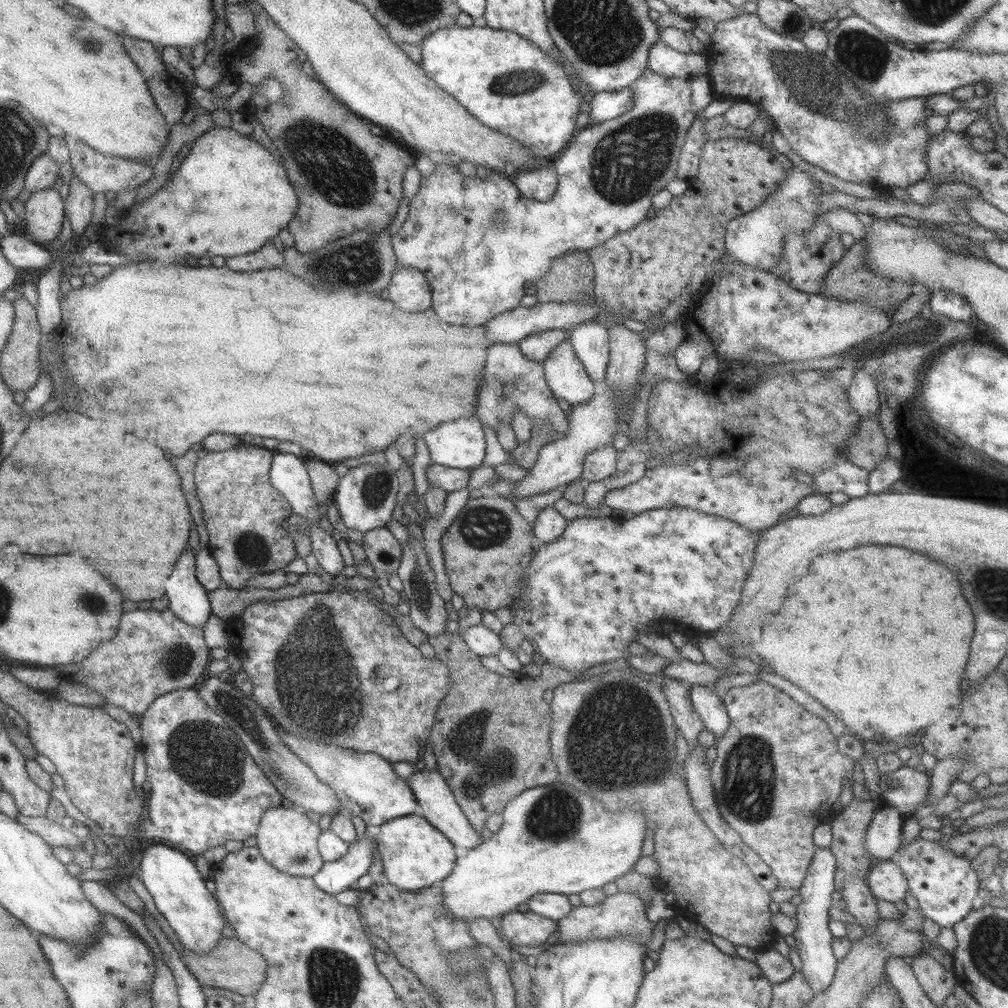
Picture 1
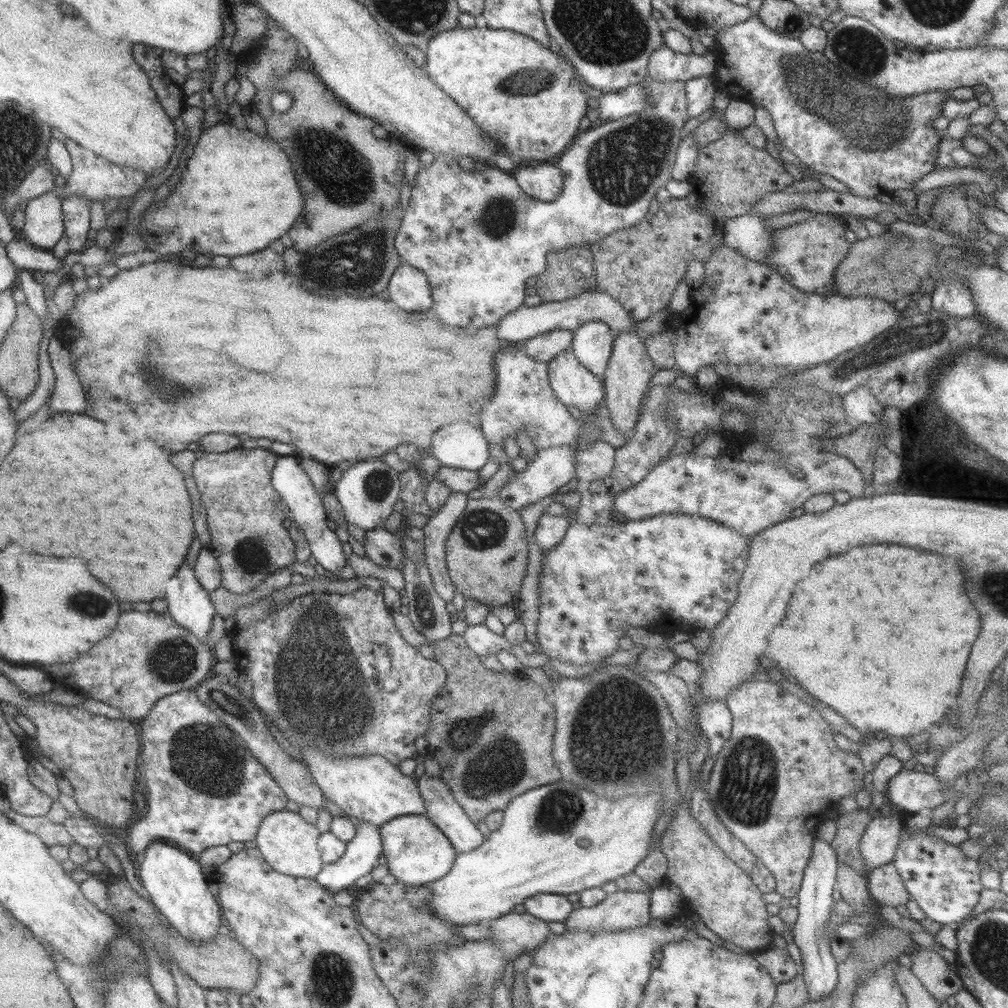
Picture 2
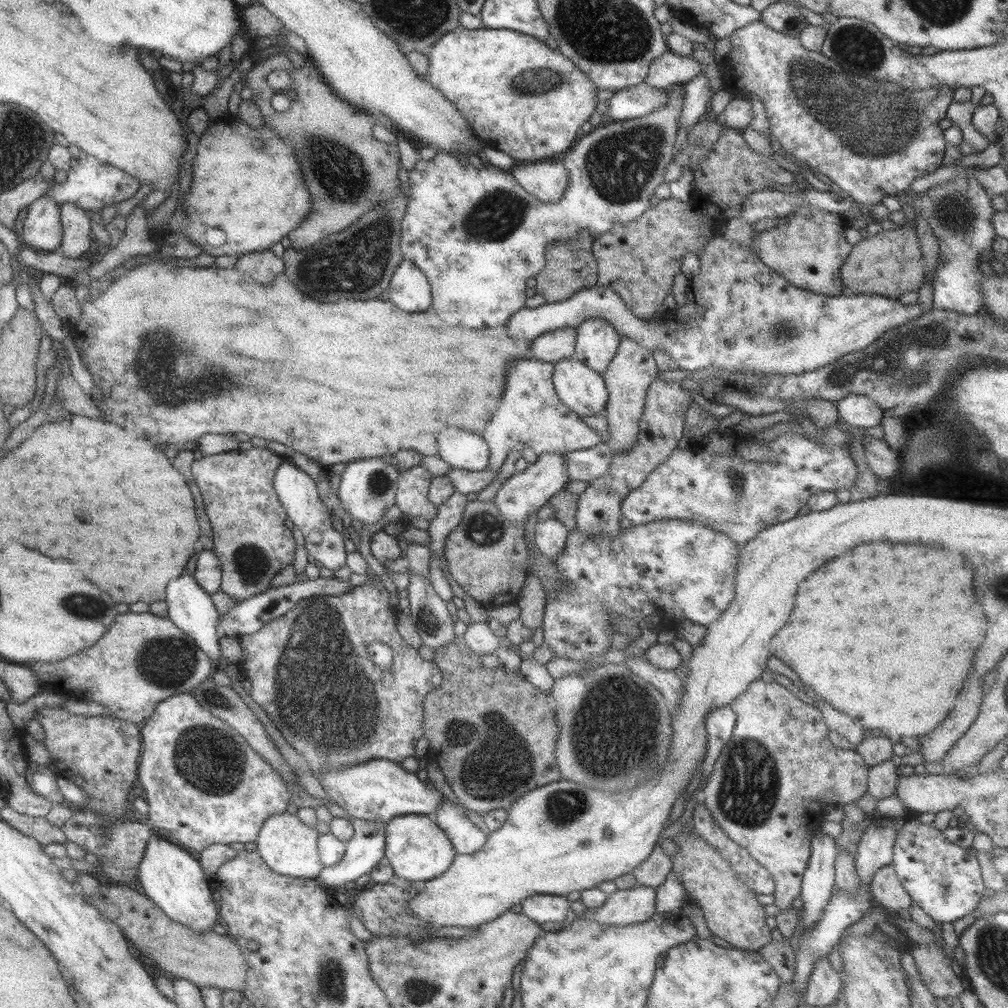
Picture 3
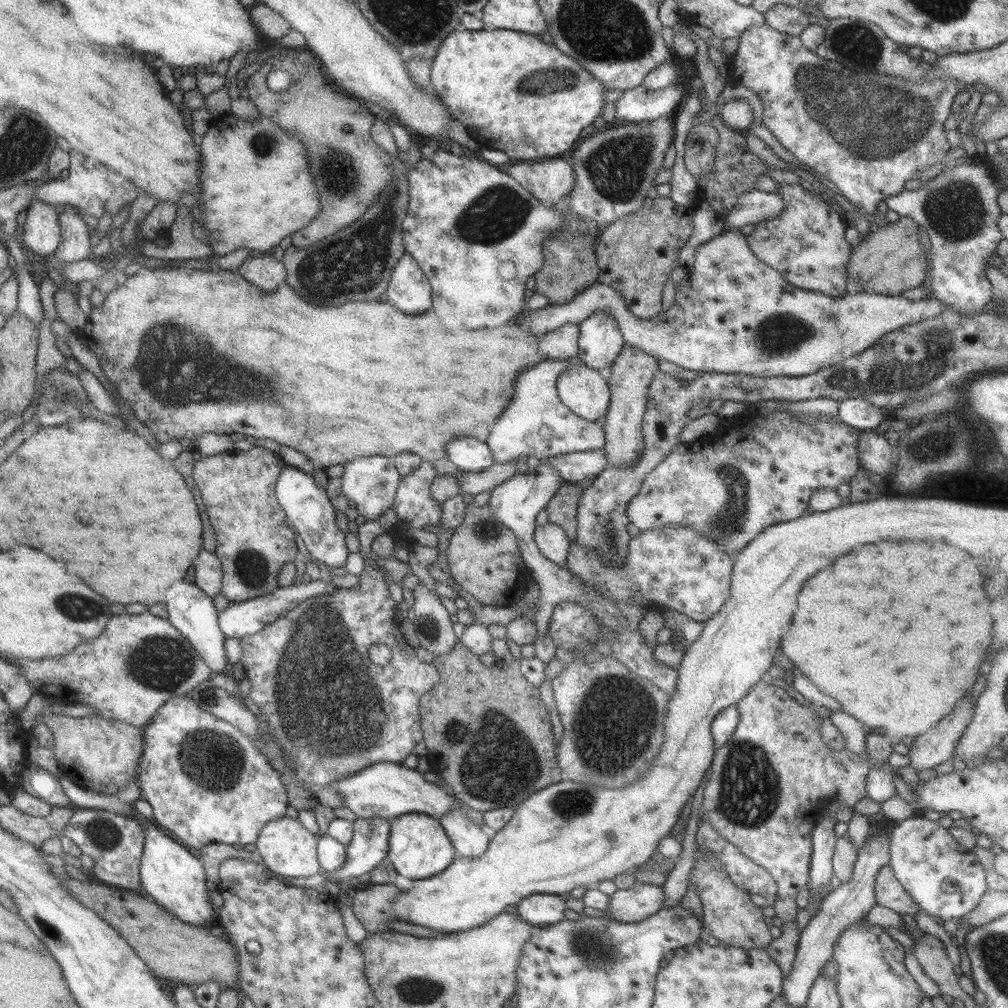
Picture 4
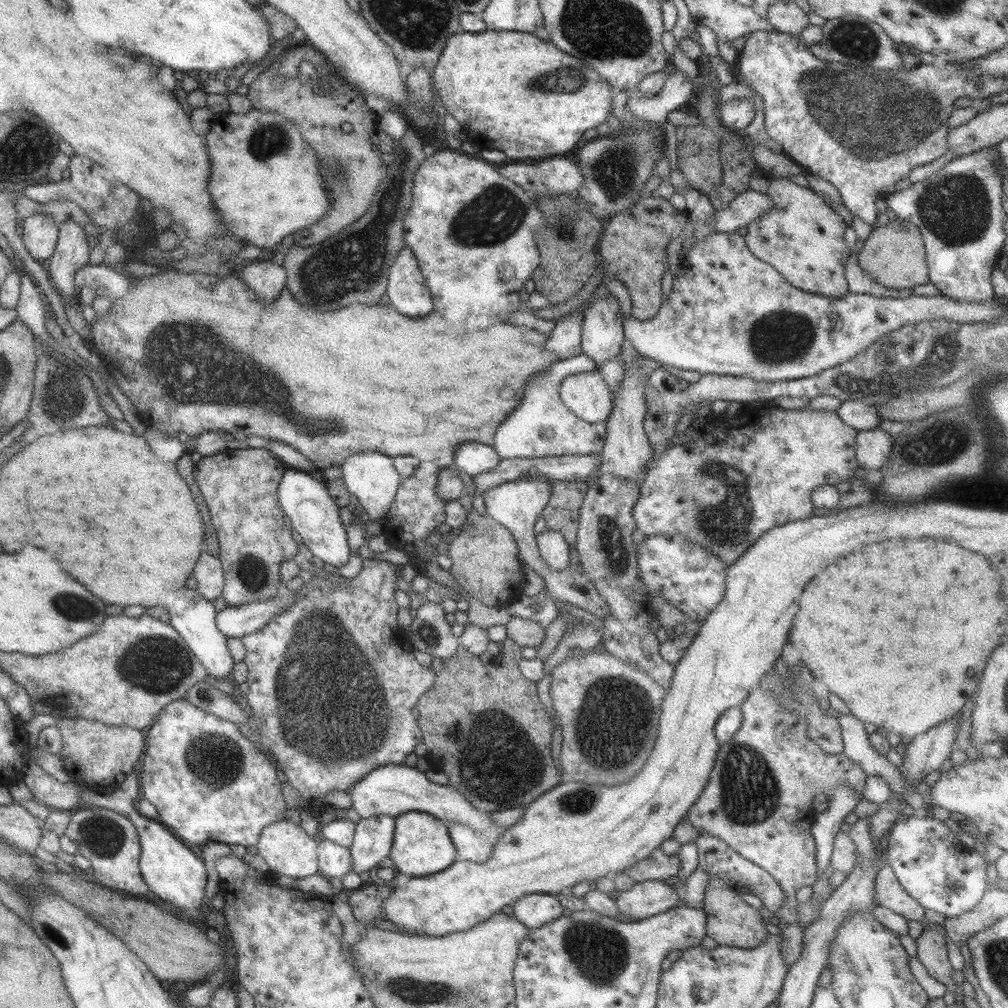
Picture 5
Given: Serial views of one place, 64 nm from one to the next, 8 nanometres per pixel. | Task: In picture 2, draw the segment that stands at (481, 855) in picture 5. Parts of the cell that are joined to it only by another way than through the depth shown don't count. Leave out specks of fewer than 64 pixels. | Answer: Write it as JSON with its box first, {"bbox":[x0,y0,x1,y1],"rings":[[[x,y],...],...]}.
{"bbox":[415,774,483,853],"rings":[[[421,774],[415,777],[415,785],[425,807],[425,817],[447,837],[455,850],[464,853],[483,844],[483,834],[469,821],[439,776]]]}

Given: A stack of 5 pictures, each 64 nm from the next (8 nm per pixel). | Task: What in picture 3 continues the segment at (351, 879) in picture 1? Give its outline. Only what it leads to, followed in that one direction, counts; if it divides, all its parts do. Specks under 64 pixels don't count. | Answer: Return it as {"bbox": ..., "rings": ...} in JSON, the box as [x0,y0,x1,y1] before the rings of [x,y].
{"bbox":[317,819,385,888],"rings":[[[350,819],[354,834],[346,840],[344,855],[333,866],[323,866],[317,883],[324,888],[343,888],[359,876],[369,874],[384,857],[385,824]]]}

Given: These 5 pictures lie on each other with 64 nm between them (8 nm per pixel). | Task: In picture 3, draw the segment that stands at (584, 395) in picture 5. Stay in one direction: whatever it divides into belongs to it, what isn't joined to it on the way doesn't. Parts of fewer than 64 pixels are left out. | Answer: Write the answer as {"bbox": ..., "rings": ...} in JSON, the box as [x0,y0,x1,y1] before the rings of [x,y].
{"bbox":[550,356,608,417],"rings":[[[573,356],[552,363],[550,375],[555,394],[567,409],[587,417],[604,413],[608,392],[602,375]]]}

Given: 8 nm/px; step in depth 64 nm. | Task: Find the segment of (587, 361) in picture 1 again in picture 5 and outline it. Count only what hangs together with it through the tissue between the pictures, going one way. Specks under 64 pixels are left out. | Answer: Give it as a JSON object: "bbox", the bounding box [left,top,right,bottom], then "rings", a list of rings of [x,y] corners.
{"bbox":[580,294,624,368],"rings":[[[607,294],[585,309],[583,315],[580,349],[597,368],[620,354],[624,335],[619,302]]]}

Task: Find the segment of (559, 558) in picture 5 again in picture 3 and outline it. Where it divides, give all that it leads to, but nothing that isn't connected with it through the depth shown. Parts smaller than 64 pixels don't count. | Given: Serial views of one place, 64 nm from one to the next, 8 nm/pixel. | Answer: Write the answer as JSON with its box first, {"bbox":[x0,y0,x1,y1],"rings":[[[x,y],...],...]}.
{"bbox":[534,518,568,559],"rings":[[[547,518],[535,523],[534,542],[541,555],[556,559],[563,550],[568,528],[562,524],[562,519]]]}

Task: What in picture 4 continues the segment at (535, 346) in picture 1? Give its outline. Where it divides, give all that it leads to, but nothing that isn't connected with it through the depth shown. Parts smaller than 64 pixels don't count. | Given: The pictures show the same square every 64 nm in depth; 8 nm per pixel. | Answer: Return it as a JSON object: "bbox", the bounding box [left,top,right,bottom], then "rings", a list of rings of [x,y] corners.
{"bbox":[537,324,579,360],"rings":[[[563,324],[541,336],[537,342],[537,350],[539,354],[544,354],[547,360],[568,360],[577,354],[578,339],[579,326]]]}

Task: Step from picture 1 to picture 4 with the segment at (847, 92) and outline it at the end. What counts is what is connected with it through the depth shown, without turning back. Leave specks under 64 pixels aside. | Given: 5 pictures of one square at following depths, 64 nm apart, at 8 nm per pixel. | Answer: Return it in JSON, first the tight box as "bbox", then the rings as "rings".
{"bbox":[728,23,989,214],"rings":[[[765,23],[759,26],[750,26],[748,29],[743,30],[737,36],[737,49],[735,54],[729,58],[730,71],[728,73],[728,81],[734,83],[741,83],[748,87],[749,90],[758,94],[762,106],[762,124],[775,136],[777,142],[788,150],[797,158],[797,160],[805,163],[811,169],[818,172],[821,176],[830,180],[835,184],[837,192],[839,192],[846,200],[865,210],[869,214],[876,214],[875,207],[881,200],[888,196],[899,194],[904,190],[904,184],[908,180],[917,179],[920,172],[924,172],[927,168],[935,166],[940,160],[944,158],[948,150],[951,148],[946,139],[946,131],[943,131],[943,122],[950,115],[951,109],[954,107],[953,98],[961,90],[966,90],[972,94],[973,90],[979,91],[981,94],[989,92],[986,90],[984,84],[963,84],[956,80],[939,79],[939,77],[929,77],[925,75],[923,79],[917,82],[909,82],[899,77],[891,77],[889,75],[879,75],[877,73],[867,73],[856,71],[846,68],[835,61],[830,61],[821,58],[815,51],[807,50],[802,45],[798,36],[791,36],[778,32],[774,28],[767,26]]]}

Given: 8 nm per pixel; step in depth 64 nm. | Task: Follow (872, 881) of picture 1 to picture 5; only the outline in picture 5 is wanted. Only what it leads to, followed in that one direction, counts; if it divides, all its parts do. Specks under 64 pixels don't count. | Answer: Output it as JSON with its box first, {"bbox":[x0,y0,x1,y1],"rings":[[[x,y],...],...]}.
{"bbox":[874,864,925,923],"rings":[[[887,864],[876,872],[874,893],[880,906],[893,910],[907,920],[916,920],[920,923],[924,921],[925,908],[907,895]]]}

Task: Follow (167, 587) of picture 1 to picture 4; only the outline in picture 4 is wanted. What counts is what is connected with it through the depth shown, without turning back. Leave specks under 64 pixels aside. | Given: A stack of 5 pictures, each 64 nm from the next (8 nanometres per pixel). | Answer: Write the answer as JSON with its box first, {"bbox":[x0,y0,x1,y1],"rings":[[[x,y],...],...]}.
{"bbox":[163,579,229,676],"rings":[[[181,579],[166,590],[163,603],[168,614],[166,619],[194,646],[213,676],[227,673],[229,663],[223,651],[223,640],[226,636],[218,627],[218,612],[211,599],[194,582]]]}

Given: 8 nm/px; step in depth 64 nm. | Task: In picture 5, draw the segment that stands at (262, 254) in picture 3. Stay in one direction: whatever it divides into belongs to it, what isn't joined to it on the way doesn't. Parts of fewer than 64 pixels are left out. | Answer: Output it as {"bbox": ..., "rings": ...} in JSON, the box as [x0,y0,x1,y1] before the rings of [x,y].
{"bbox":[241,258,286,304],"rings":[[[257,258],[257,260],[247,263],[247,266],[241,268],[241,280],[265,304],[275,302],[275,298],[286,287],[285,270],[273,259],[261,260]]]}

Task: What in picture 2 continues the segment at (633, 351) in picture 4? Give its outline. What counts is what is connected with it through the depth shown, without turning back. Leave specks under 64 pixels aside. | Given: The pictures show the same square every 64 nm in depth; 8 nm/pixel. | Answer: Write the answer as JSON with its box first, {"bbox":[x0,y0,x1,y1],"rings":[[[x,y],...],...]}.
{"bbox":[601,332,656,437],"rings":[[[619,332],[614,338],[613,348],[601,380],[604,389],[603,406],[612,426],[618,433],[627,437],[638,420],[639,399],[645,392],[649,378],[655,374],[656,367],[638,336],[633,336],[629,332]]]}

